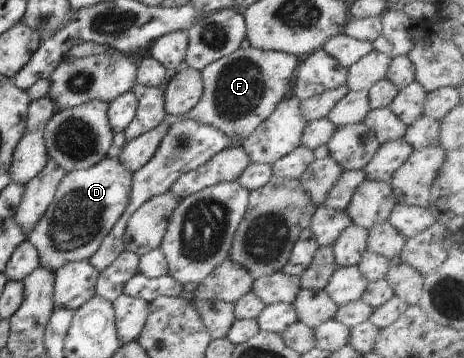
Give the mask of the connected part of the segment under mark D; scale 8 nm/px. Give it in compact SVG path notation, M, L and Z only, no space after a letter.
M115 154L89 169L66 172L48 210L27 235L27 241L39 254L40 266L56 272L66 263L89 261L124 214L132 175Z

